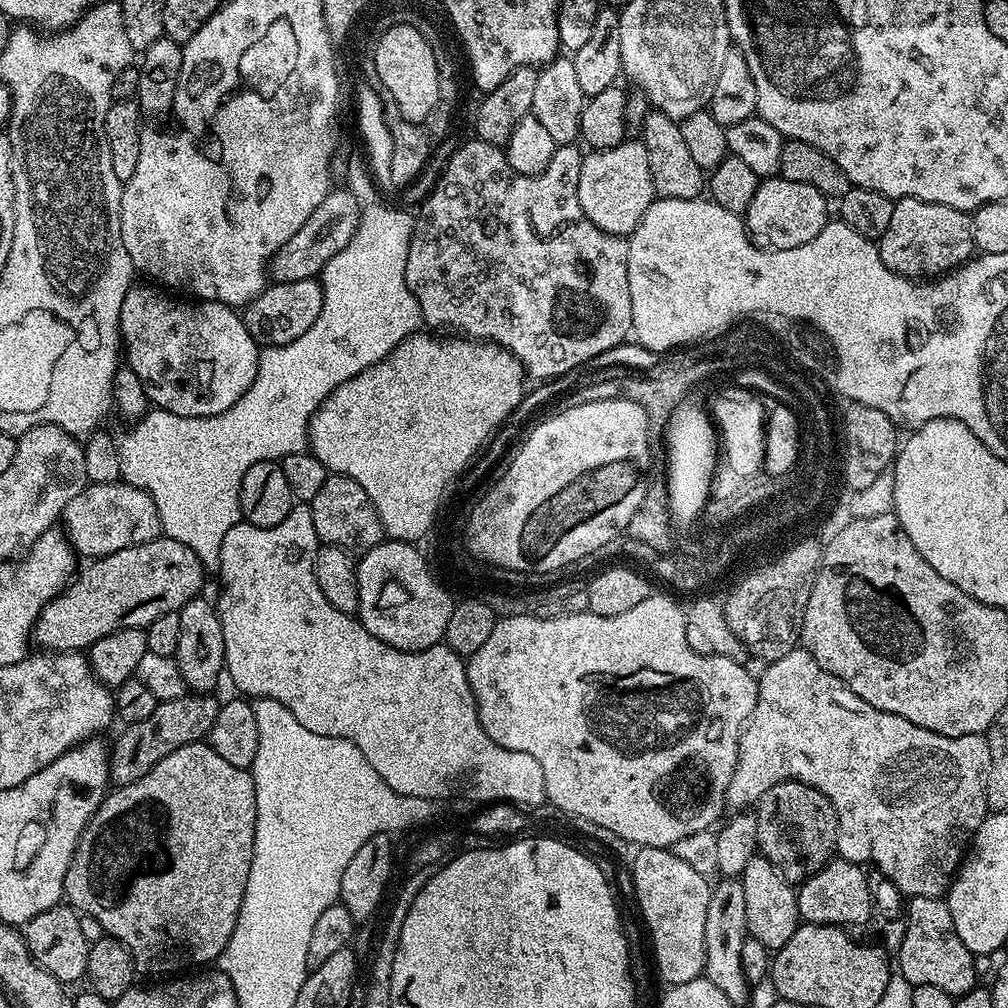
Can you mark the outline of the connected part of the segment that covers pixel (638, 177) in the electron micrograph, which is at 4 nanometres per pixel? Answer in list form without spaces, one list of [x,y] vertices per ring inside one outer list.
[[[625,138],[618,146],[598,148],[585,155],[578,174],[578,202],[582,202],[586,218],[590,218],[598,230],[625,238],[631,236],[655,196],[650,158],[643,139]]]

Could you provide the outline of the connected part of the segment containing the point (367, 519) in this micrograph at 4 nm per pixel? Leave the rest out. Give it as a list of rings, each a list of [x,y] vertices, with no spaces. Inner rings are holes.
[[[329,474],[326,482],[322,482],[322,490],[314,494],[310,507],[314,530],[321,545],[329,544],[353,554],[363,554],[385,539],[384,527],[378,518],[378,510],[374,510],[374,502],[366,498],[366,490],[362,490],[362,486],[349,476]]]

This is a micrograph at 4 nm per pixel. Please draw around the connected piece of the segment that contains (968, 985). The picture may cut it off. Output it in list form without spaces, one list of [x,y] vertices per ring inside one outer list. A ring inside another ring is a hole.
[[[913,896],[907,901],[905,938],[898,953],[899,975],[912,985],[938,986],[953,998],[965,996],[977,987],[976,964],[972,952],[962,946],[962,938],[954,930],[954,918],[950,918],[947,899],[938,896]]]

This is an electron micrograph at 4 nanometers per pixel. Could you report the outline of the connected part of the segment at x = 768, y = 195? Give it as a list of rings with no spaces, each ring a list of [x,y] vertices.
[[[777,174],[771,178],[761,179],[754,198],[746,213],[746,227],[757,241],[772,248],[797,248],[806,246],[828,225],[829,201],[814,186],[802,182],[790,182]]]

